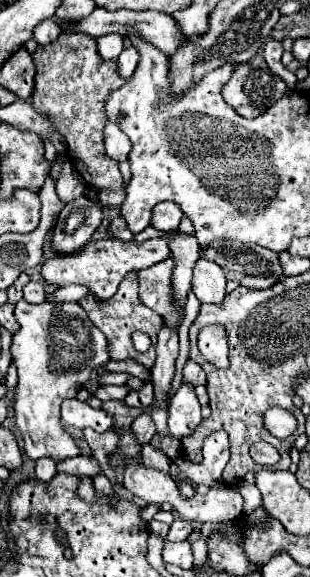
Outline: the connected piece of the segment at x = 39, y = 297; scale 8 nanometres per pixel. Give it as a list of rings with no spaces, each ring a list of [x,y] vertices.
[[[31,280],[31,282],[25,286],[23,294],[25,294],[25,300],[31,302],[31,304],[41,304],[41,302],[45,302],[45,292],[43,292],[43,284],[41,284],[41,282],[33,282],[33,280]]]

